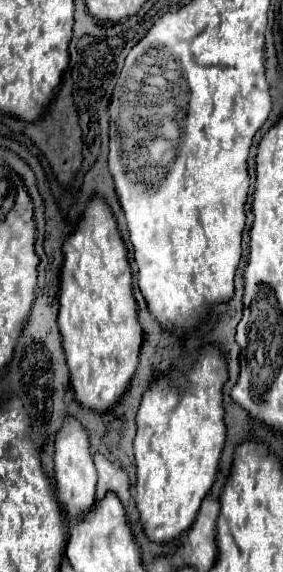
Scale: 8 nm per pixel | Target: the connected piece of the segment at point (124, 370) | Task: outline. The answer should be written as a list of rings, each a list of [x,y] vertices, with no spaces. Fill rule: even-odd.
[[[93,197],[81,219],[77,229],[63,243],[63,267],[61,267],[61,295],[59,295],[59,331],[63,335],[63,349],[67,355],[67,365],[71,373],[71,385],[75,391],[75,399],[97,411],[105,411],[113,407],[137,369],[139,349],[143,341],[143,329],[137,319],[137,303],[131,289],[131,267],[127,261],[127,249],[123,245],[121,233],[117,229],[115,217],[109,205],[101,197]]]

